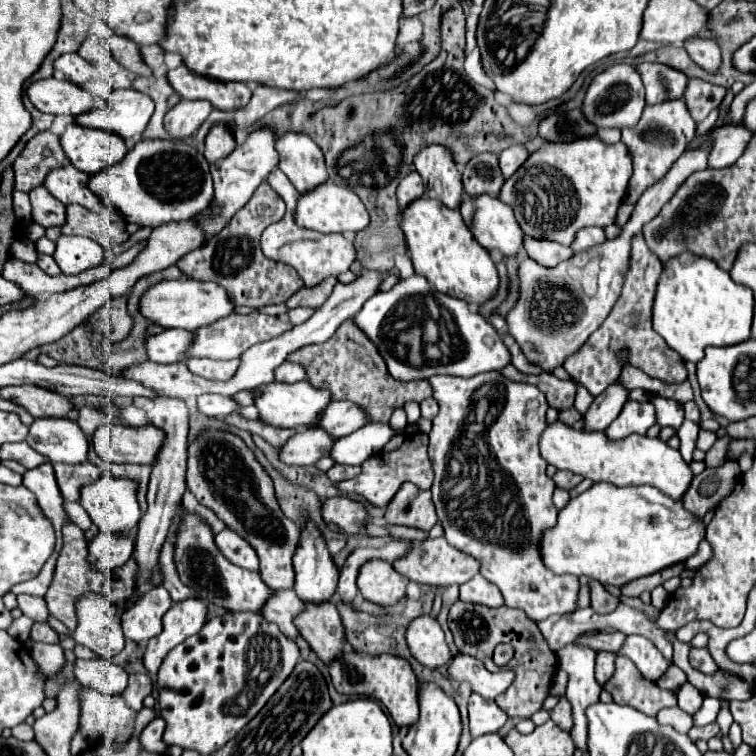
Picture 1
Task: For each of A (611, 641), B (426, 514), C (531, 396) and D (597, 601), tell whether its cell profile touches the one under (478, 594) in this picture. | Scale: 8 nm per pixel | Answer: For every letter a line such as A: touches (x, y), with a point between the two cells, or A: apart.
A: apart
B: apart
C: touches (494, 584)
D: apart

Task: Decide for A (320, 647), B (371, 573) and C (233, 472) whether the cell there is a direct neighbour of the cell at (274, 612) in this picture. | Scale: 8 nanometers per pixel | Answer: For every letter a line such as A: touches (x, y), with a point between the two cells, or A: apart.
A: touches (296, 617)
B: apart
C: touches (283, 589)

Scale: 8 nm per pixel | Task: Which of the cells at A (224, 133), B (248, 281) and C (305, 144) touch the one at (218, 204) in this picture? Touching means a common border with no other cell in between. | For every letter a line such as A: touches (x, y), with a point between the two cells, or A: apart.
A: touches (224, 157)
B: touches (237, 212)
C: touches (276, 151)

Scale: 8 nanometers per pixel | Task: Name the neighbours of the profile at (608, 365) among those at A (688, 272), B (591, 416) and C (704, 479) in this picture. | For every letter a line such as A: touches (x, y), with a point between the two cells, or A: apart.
A: touches (651, 319)
B: touches (605, 388)
C: apart

